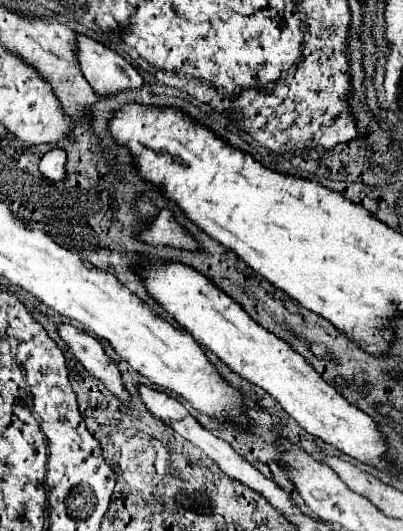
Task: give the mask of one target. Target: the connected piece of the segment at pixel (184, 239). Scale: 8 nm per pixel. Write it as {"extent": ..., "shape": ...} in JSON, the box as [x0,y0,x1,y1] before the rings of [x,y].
{"extent":[137,208,199,250],"shape":[[[163,208],[159,212],[159,216],[155,218],[155,222],[137,234],[137,238],[141,242],[147,242],[151,246],[169,246],[169,248],[179,248],[179,250],[199,250],[199,244],[197,240],[183,228],[175,222],[173,218],[173,212]]]}

